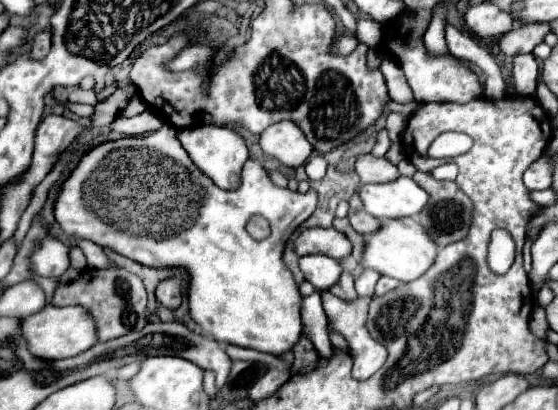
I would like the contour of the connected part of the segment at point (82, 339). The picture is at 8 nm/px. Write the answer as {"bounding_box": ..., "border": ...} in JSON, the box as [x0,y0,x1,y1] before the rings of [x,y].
{"bounding_box":[21,304,97,360],"border":[[[47,304],[41,312],[25,318],[21,330],[31,348],[31,354],[37,358],[43,358],[43,360],[71,358],[97,344],[95,320],[91,320],[91,314],[87,312],[87,308],[79,308],[79,306],[55,308],[55,306]]]}

